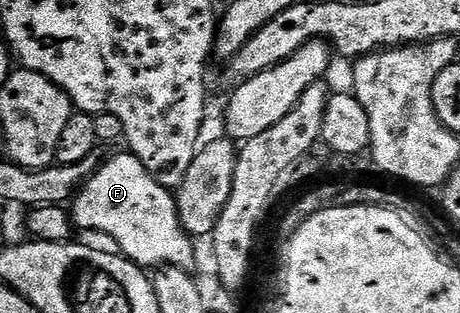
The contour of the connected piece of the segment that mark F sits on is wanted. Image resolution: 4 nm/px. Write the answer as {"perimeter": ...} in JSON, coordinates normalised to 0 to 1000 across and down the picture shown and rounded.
{"perimeter":[[[265,486],[235,514],[226,511],[165,613],[159,633],[161,716],[170,728],[174,719],[180,732],[243,757],[252,783],[248,792],[313,863],[328,866],[357,847],[422,863],[428,783],[389,709],[383,620],[341,575],[291,489]]]}

